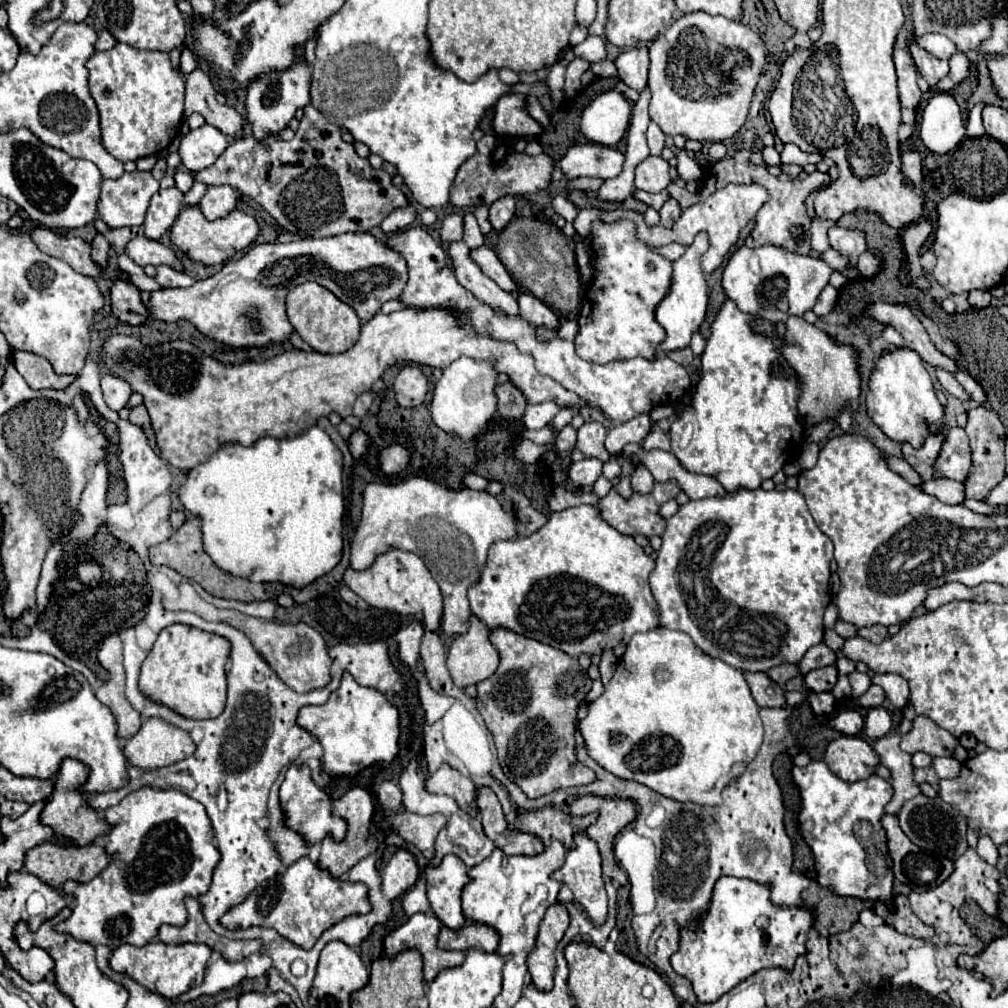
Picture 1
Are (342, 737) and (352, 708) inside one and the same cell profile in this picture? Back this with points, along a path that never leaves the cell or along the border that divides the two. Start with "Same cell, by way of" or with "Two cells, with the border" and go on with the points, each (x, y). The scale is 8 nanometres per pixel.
Same cell, by way of (344, 723)

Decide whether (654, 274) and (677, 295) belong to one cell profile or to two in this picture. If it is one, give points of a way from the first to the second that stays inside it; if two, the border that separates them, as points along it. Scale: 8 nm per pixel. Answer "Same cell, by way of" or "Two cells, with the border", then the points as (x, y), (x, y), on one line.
Two cells, with the border (657, 354), (659, 345), (664, 341), (665, 330), (658, 324), (654, 312), (660, 300), (668, 293), (672, 275), (672, 262)

